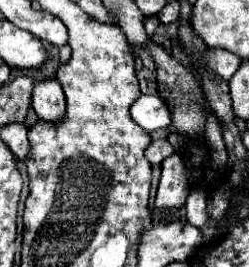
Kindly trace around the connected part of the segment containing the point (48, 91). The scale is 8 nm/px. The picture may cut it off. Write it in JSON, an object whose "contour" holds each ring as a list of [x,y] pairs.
{"contour":[[[55,78],[35,82],[33,84],[33,96],[31,106],[35,108],[37,116],[47,122],[59,122],[65,112],[65,96],[61,86]]]}

